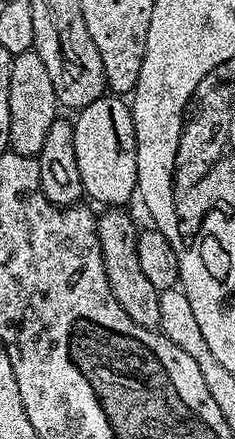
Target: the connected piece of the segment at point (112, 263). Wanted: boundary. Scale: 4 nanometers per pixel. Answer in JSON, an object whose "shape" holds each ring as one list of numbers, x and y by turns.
{"shape":[[108,208,96,220,96,231,102,248,102,264,106,268,106,280,110,280,110,292,114,292,114,300,122,304,122,312,134,320,134,324,145,326,148,330,159,327,158,320,160,291,150,284,150,279,142,273,138,264,138,226,132,223,132,218,120,208]]}

